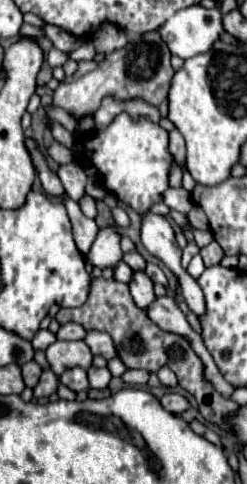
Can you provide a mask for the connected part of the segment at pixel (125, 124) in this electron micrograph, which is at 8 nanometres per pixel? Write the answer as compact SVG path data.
M121 112L107 128L93 130L91 136L79 136L83 150L77 154L79 162L97 168L101 174L101 186L115 194L123 204L131 206L141 218L155 202L163 202L163 192L169 188L169 170L173 156L169 152L169 132L147 116L133 118Z

